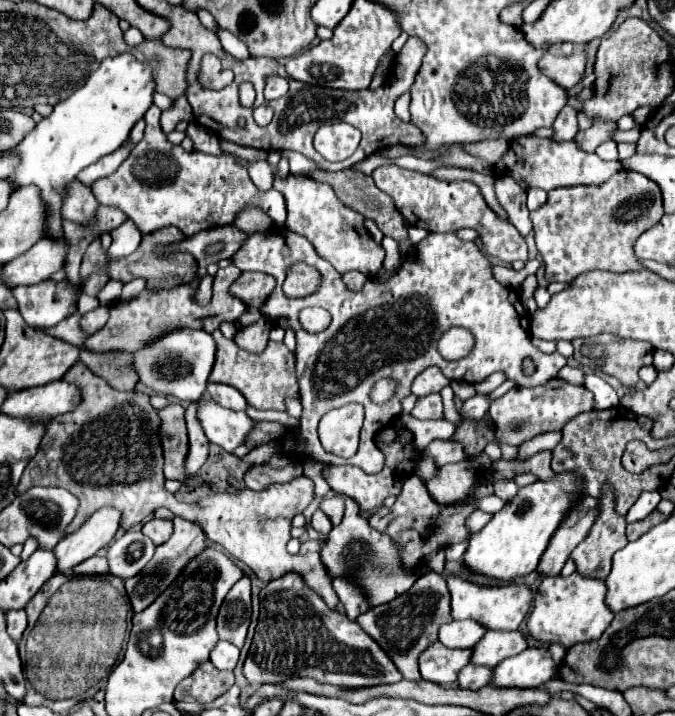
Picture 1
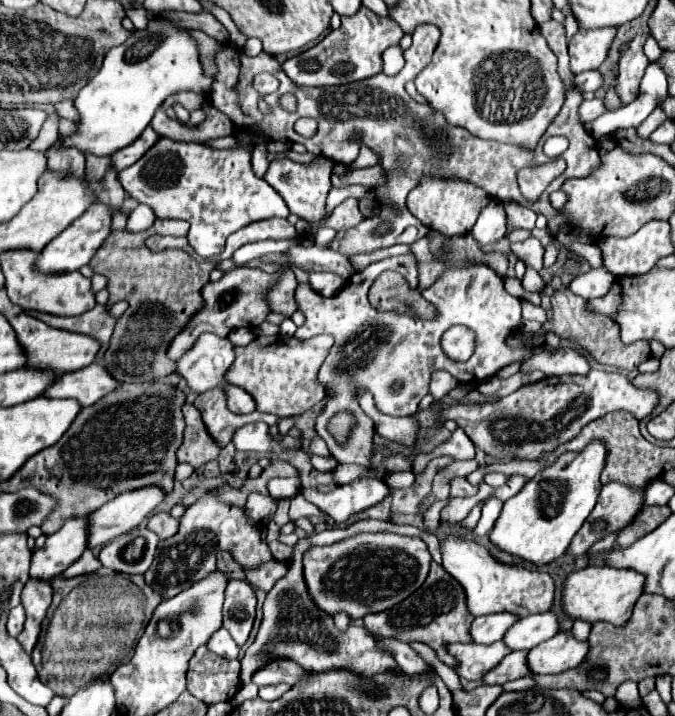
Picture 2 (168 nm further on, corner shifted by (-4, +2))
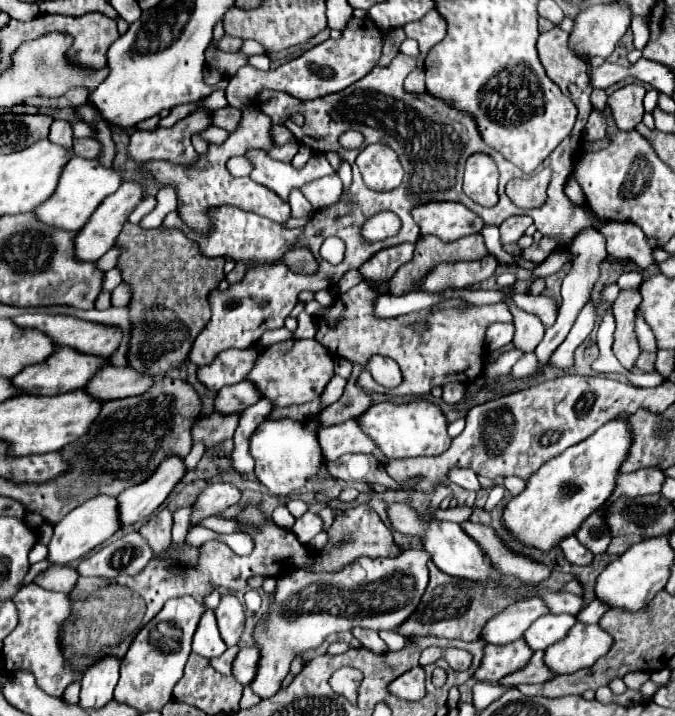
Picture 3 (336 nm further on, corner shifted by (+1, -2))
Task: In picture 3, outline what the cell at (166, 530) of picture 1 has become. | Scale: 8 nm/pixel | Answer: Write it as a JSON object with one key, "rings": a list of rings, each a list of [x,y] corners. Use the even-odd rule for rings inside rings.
{"rings":[[[163,508],[157,514],[153,514],[139,528],[139,534],[143,538],[147,538],[147,542],[151,544],[155,554],[159,554],[159,552],[163,552],[163,550],[167,550],[171,546],[171,524],[173,524],[171,512],[167,508]]]}

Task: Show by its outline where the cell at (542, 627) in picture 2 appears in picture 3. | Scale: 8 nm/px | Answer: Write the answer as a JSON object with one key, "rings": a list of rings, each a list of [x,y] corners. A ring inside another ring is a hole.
{"rings":[[[571,614],[539,616],[539,620],[535,620],[531,628],[527,628],[527,632],[523,634],[523,640],[527,640],[529,648],[533,650],[545,650],[547,646],[561,640],[573,624],[575,624],[575,616]]]}

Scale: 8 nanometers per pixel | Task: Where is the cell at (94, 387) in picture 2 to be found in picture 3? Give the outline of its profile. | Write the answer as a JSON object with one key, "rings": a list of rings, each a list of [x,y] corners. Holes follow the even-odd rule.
{"rings":[[[103,368],[103,372],[97,372],[91,378],[91,384],[83,388],[85,392],[91,392],[91,396],[97,396],[103,402],[115,400],[115,398],[127,398],[127,396],[139,396],[151,386],[153,378],[147,374],[139,374],[133,368]]]}

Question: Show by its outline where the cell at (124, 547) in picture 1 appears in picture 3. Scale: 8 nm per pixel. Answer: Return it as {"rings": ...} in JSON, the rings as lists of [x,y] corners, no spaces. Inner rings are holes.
{"rings":[[[127,532],[125,536],[97,550],[89,558],[81,560],[77,572],[81,576],[105,576],[105,578],[115,578],[119,572],[135,576],[149,564],[153,556],[155,554],[151,546],[147,544],[147,540],[143,540],[139,532]]]}

